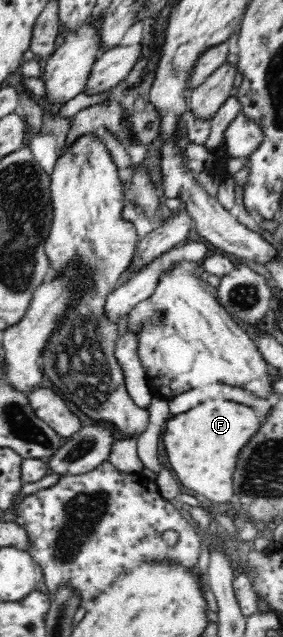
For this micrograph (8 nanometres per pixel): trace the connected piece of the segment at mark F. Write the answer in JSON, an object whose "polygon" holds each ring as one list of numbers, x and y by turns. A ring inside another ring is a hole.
{"polygon":[[232,401,202,403,168,419,161,441,182,490,210,506,230,501,233,498,232,473,238,451,248,443,258,427,260,421,249,406]]}

